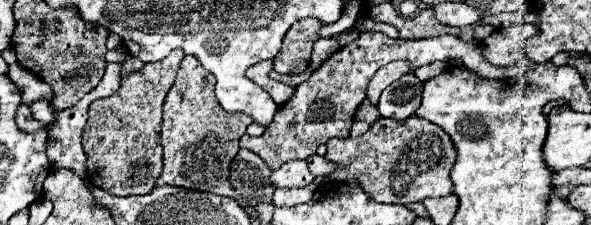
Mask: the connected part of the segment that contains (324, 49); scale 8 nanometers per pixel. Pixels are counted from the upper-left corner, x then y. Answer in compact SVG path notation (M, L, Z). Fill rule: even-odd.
M320 38L316 44L314 44L314 52L312 52L312 64L310 68L316 70L328 56L332 56L338 48L338 42L336 38Z

